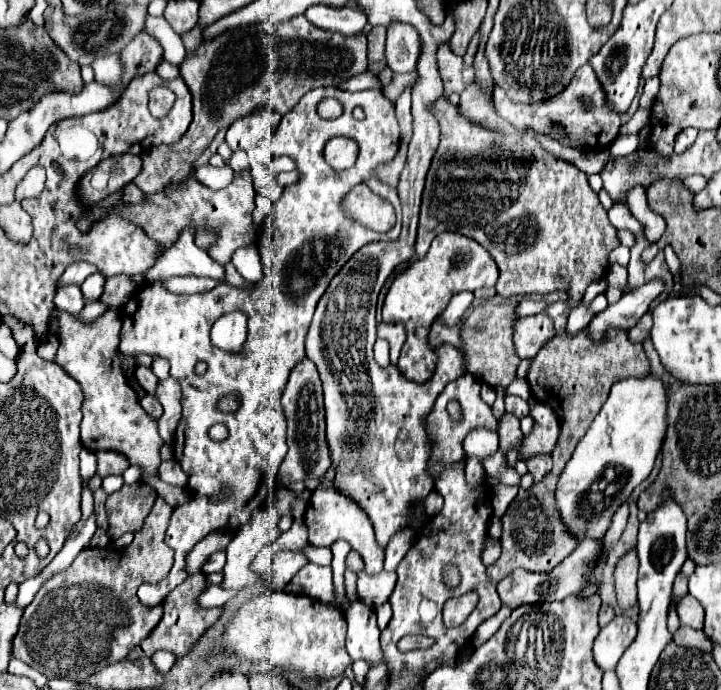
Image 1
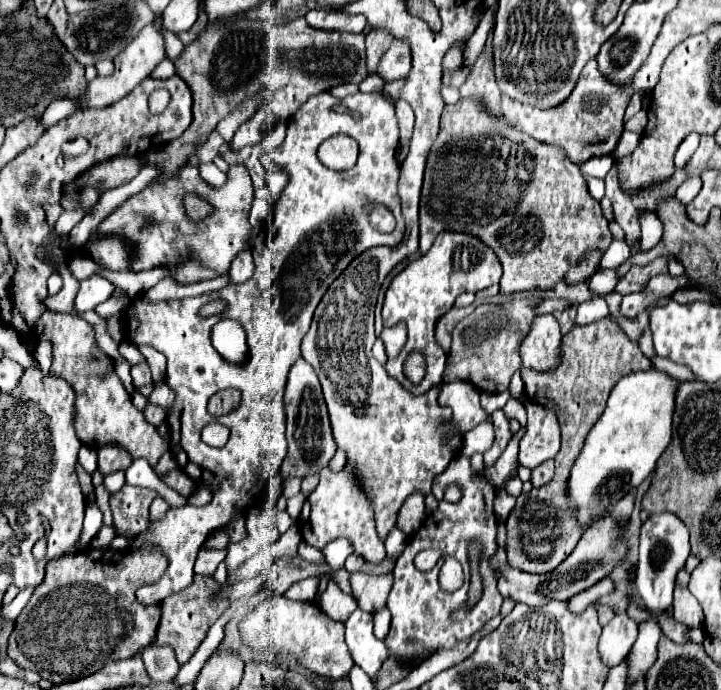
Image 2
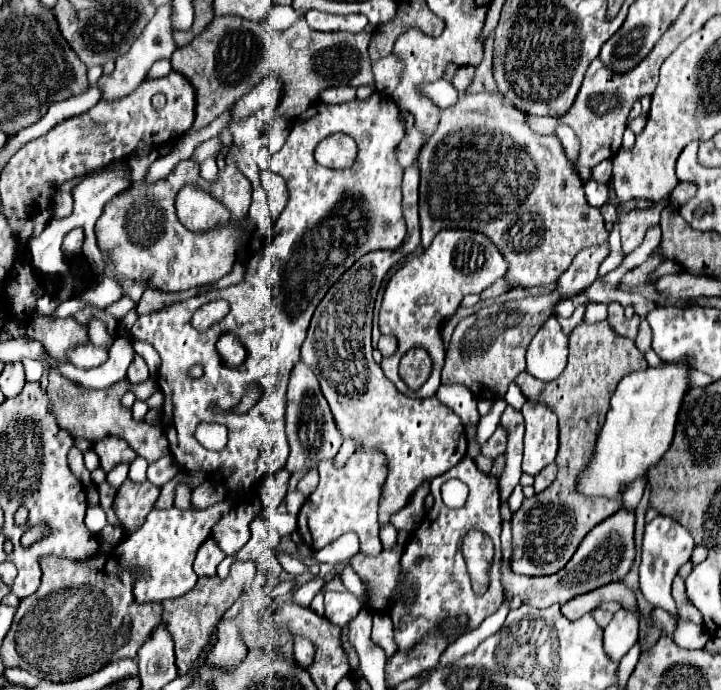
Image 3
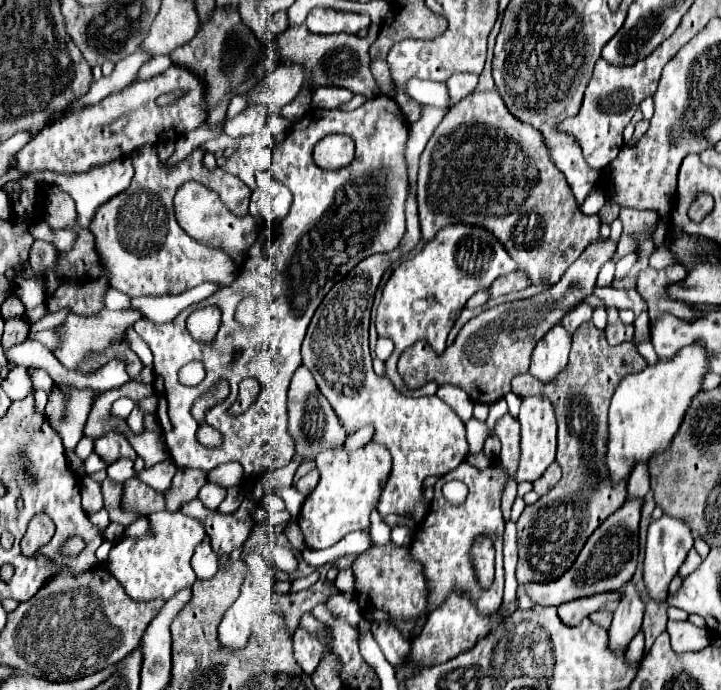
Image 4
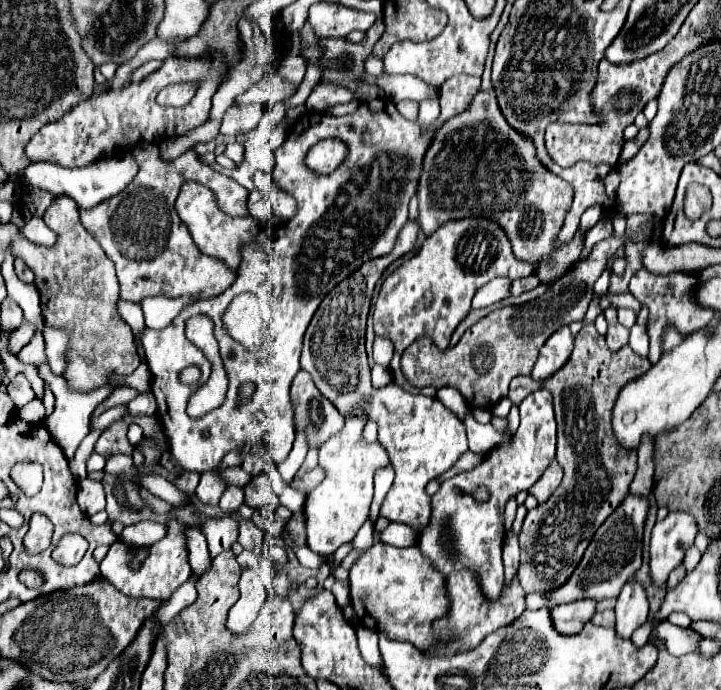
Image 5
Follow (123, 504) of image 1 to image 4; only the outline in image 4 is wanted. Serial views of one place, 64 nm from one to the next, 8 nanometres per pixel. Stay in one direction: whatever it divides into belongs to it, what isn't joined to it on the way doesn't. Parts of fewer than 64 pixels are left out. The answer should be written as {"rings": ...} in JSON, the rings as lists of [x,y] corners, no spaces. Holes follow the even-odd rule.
{"rings":[[[132,478],[124,484],[124,508],[126,510],[136,510],[142,516],[150,516],[152,512],[160,512],[166,508],[164,496],[144,482]]]}

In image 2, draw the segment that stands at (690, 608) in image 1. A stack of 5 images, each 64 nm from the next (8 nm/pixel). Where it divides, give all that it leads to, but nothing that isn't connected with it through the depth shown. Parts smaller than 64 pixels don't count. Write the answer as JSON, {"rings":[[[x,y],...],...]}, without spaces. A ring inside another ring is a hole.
{"rings":[[[684,586],[674,588],[674,618],[684,626],[704,624],[704,614],[700,610],[700,604]]]}

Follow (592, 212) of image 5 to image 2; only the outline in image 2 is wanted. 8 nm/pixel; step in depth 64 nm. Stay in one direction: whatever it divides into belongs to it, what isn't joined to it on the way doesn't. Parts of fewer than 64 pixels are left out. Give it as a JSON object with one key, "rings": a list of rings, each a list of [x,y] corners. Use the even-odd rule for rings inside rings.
{"rings":[[[590,178],[588,180],[588,192],[592,198],[596,198],[600,202],[604,198],[604,182],[598,178]]]}

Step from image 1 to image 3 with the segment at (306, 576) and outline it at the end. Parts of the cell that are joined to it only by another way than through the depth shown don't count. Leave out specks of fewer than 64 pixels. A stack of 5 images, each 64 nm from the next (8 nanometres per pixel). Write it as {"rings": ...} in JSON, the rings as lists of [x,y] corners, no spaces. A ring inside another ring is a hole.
{"rings":[[[328,592],[324,596],[324,606],[326,606],[326,618],[330,618],[330,622],[334,622],[336,626],[346,626],[362,610],[362,604],[354,594],[342,594],[342,592]]]}

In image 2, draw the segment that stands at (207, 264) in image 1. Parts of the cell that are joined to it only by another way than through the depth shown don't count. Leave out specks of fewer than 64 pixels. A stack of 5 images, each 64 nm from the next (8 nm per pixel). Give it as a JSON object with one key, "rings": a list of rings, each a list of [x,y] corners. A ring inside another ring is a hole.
{"rings":[[[154,268],[150,272],[138,272],[138,274],[132,274],[132,272],[110,272],[110,270],[102,270],[100,272],[104,278],[108,278],[114,286],[118,286],[120,290],[124,290],[128,294],[128,298],[131,300],[131,304],[134,305],[136,300],[148,290],[152,288],[158,280],[166,278],[168,276],[168,270],[166,268]]]}

